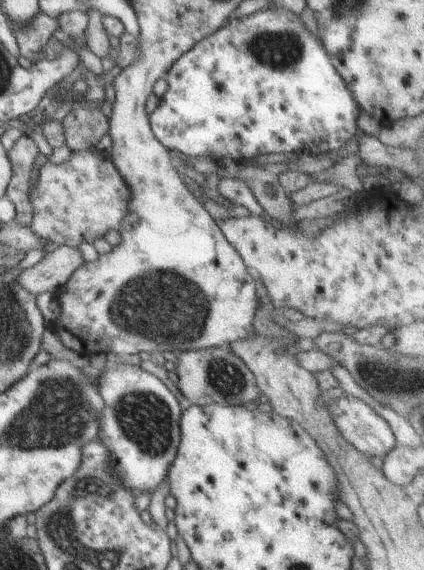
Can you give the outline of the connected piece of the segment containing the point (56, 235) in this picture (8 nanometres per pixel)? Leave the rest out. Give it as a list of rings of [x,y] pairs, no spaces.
[[[88,149],[73,152],[70,160],[64,163],[47,161],[41,166],[36,182],[32,182],[29,190],[29,199],[32,205],[31,231],[41,239],[70,248],[79,248],[81,242],[92,244],[94,239],[100,238],[108,230],[119,230],[119,226],[126,214],[129,203],[129,188],[116,170],[114,160],[106,152]]]

